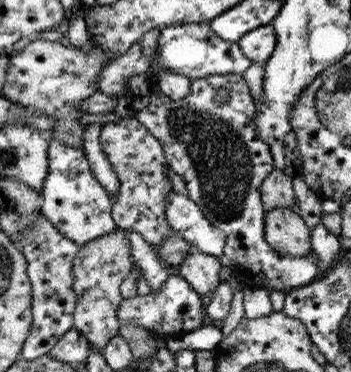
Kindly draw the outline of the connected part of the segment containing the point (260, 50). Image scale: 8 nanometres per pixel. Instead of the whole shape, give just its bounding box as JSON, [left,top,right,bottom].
[236,25,275,64]

